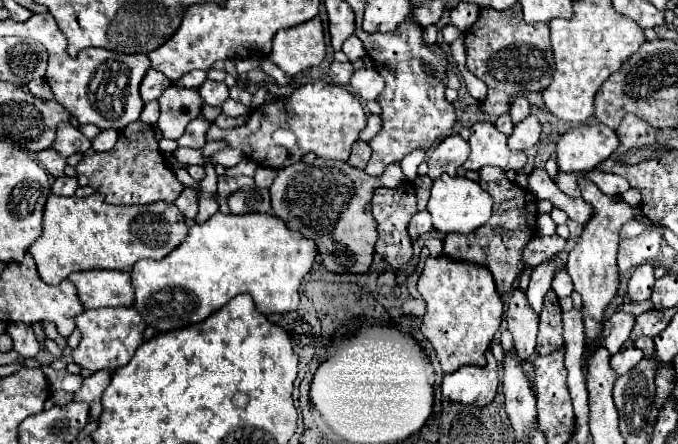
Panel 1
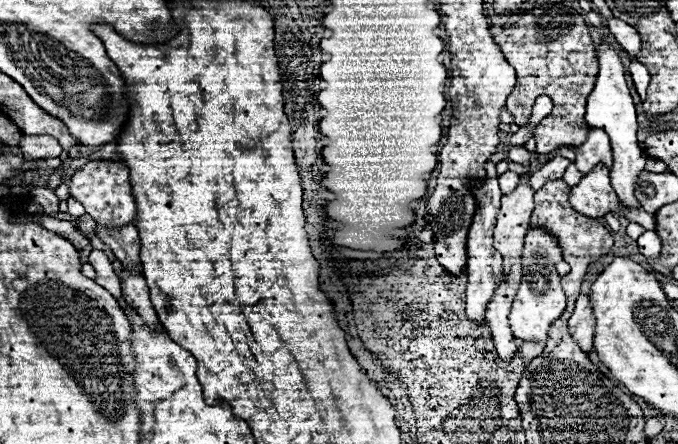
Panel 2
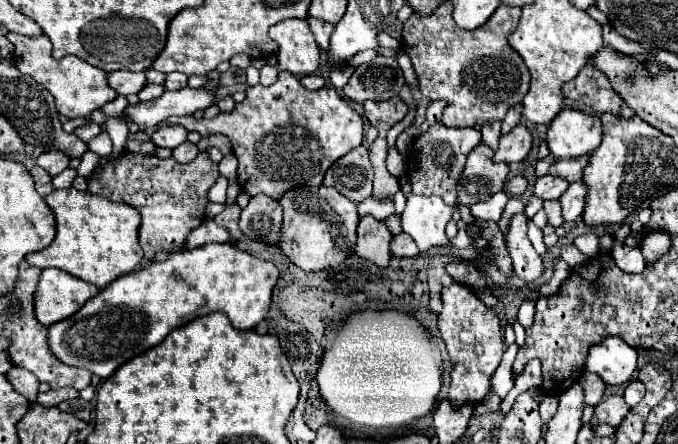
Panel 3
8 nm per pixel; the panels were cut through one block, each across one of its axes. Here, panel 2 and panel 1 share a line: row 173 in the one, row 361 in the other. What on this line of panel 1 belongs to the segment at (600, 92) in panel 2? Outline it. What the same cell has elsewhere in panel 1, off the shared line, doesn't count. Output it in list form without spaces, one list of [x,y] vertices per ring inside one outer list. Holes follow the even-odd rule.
[[[626,348],[618,354],[614,354],[610,358],[610,366],[616,374],[626,374],[628,370],[632,370],[640,360],[644,358],[644,354],[638,350],[638,348]]]

